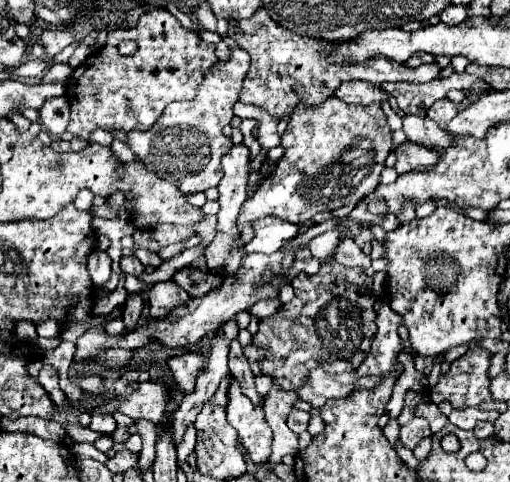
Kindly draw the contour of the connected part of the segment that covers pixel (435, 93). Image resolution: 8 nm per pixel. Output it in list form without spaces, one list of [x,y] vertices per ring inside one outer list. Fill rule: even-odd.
[[[452,74],[448,78],[438,78],[438,80],[430,80],[426,84],[408,84],[408,82],[396,82],[390,84],[386,82],[386,92],[390,92],[390,96],[396,98],[396,104],[406,112],[406,114],[418,114],[424,116],[428,112],[428,108],[446,96],[448,90],[452,88],[474,88],[474,90],[484,90],[490,88],[484,80],[470,76],[470,74]]]

